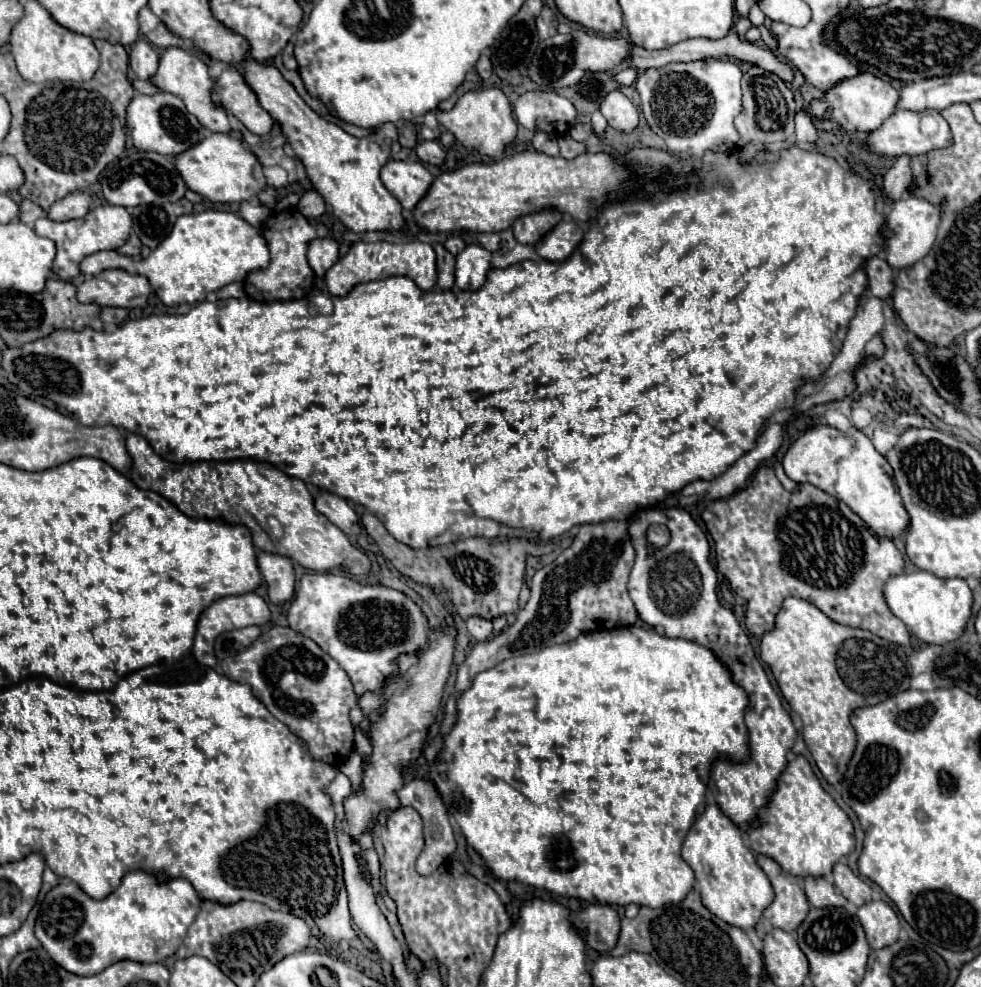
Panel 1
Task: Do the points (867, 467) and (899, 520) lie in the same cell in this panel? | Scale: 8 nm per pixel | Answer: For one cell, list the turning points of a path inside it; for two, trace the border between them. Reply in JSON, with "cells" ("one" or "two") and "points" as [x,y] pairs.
{"cells":"one","points":[[884,494],[897,520]]}

